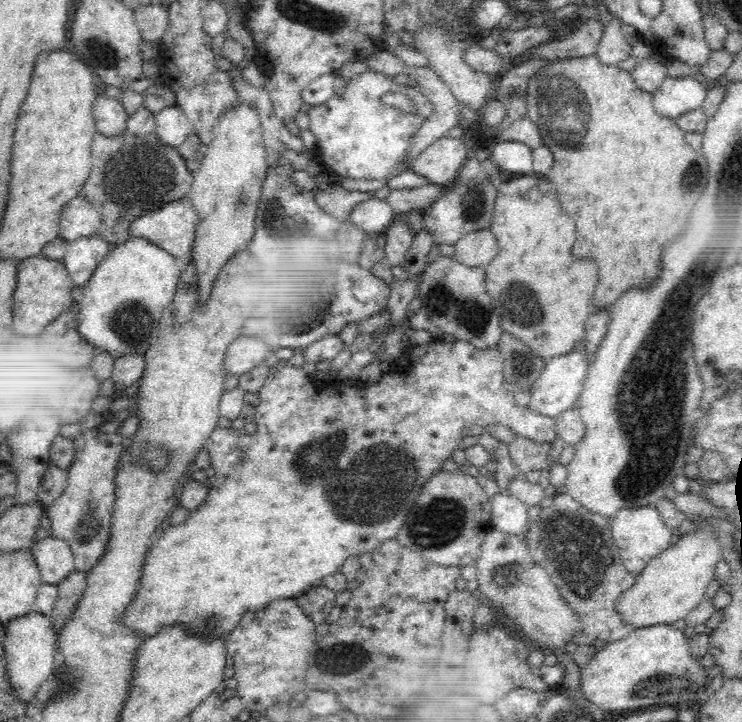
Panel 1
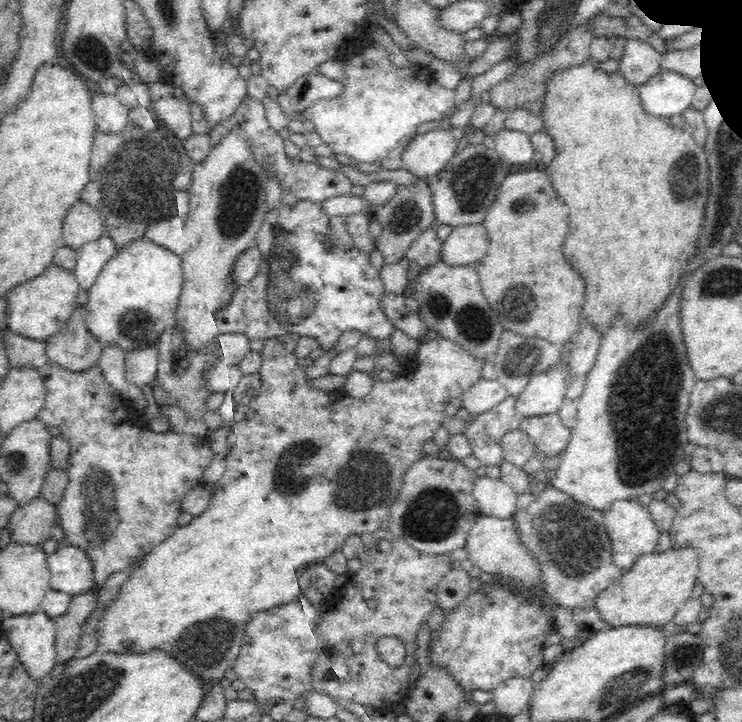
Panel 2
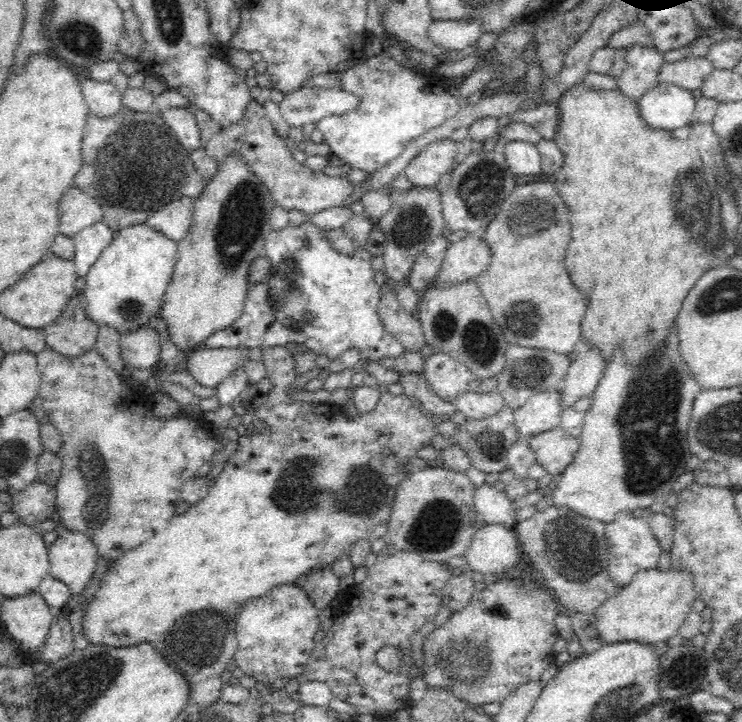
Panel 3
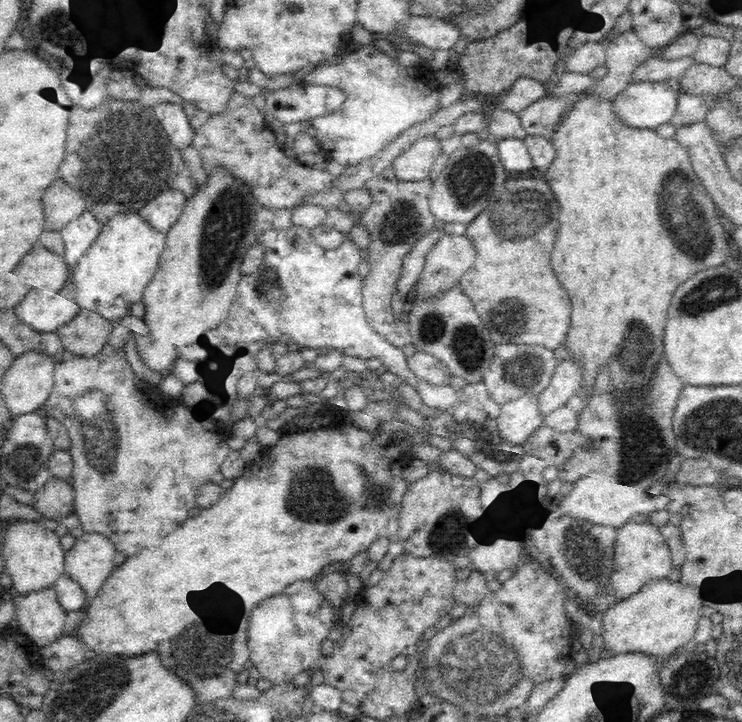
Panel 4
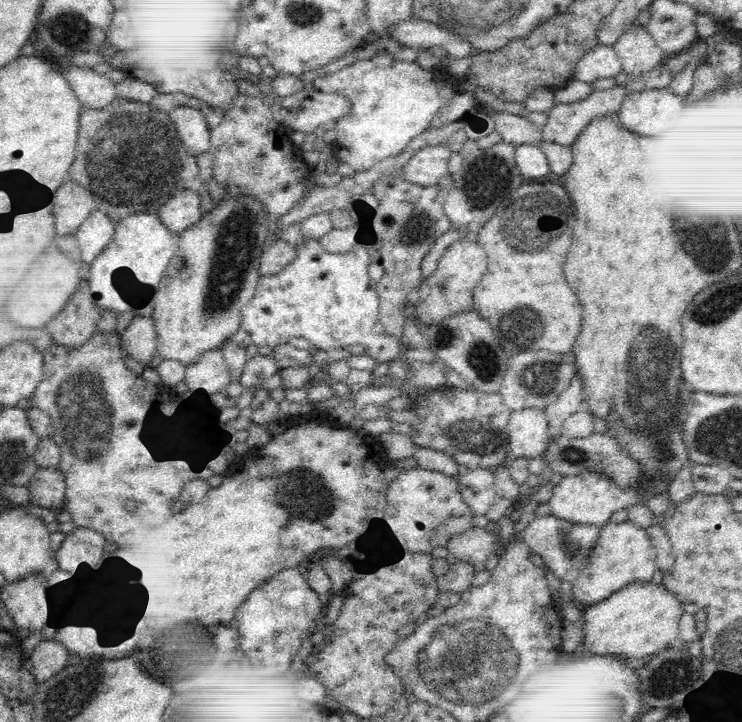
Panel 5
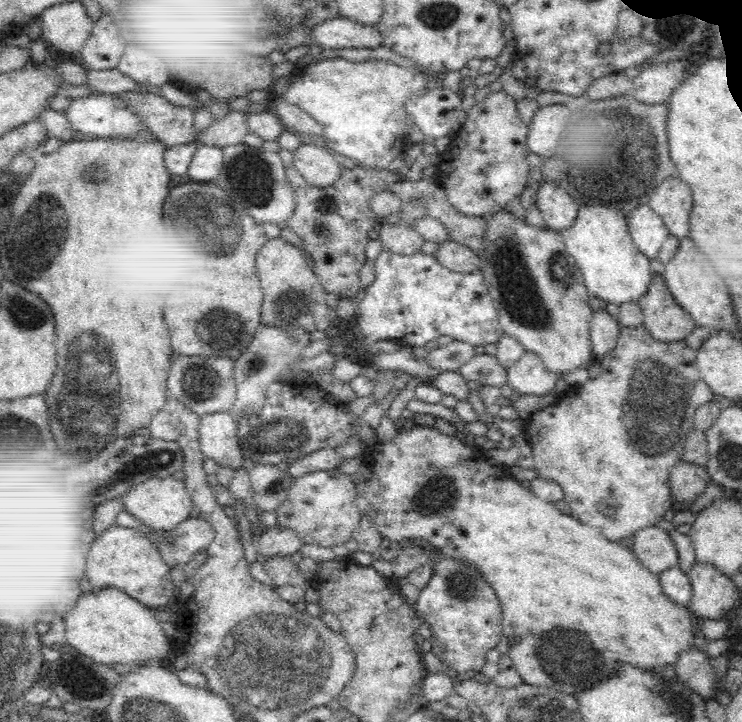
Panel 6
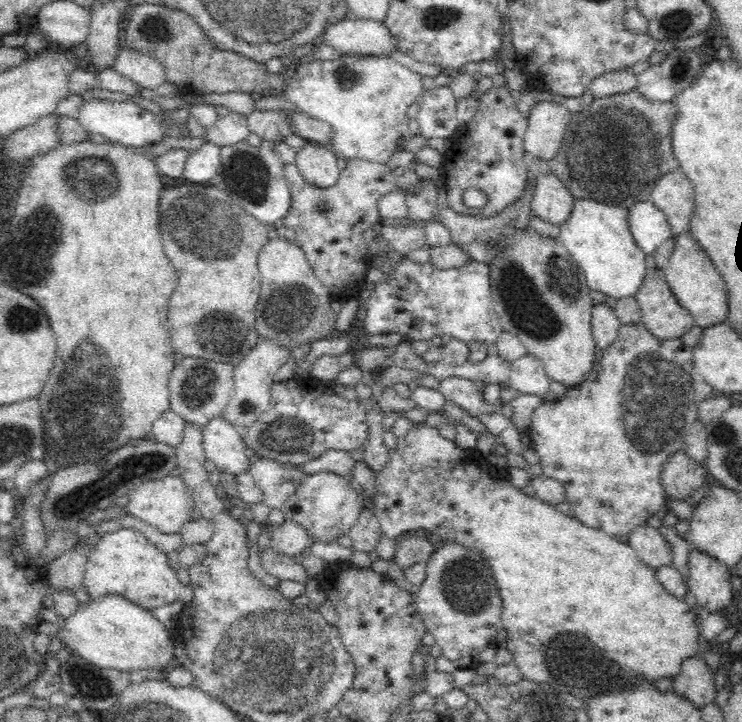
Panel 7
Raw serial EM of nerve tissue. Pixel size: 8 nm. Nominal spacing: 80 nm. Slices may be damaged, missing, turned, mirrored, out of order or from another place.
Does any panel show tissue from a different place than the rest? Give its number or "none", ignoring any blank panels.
none

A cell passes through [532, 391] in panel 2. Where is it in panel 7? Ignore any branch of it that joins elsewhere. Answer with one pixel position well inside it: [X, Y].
[223, 447]

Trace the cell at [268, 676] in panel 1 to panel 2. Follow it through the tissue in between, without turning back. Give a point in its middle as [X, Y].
[280, 646]

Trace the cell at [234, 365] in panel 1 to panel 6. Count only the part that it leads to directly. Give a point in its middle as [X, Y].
[528, 377]

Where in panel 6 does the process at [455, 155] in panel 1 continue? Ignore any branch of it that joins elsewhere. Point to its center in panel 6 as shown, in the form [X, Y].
[317, 166]

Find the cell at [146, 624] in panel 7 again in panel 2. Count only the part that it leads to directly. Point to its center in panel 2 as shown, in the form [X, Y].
[649, 595]

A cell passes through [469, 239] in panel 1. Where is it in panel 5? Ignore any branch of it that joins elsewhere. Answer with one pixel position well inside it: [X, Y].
[450, 289]

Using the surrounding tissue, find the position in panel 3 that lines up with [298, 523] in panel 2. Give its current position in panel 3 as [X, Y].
[302, 533]

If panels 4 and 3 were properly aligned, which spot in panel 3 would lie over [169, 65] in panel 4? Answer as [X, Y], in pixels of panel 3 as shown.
[182, 69]

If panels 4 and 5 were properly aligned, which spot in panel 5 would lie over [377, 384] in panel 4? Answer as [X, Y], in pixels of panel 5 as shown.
[390, 388]

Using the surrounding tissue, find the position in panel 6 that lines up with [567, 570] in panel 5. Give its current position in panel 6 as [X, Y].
[174, 570]

